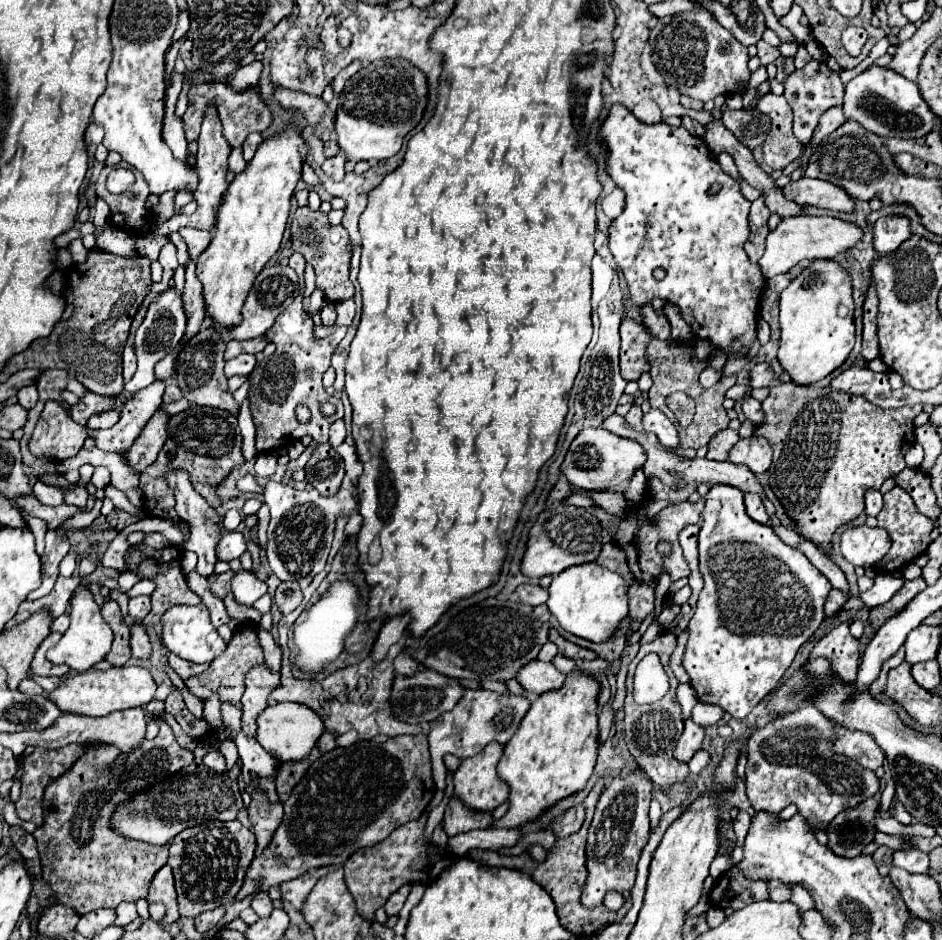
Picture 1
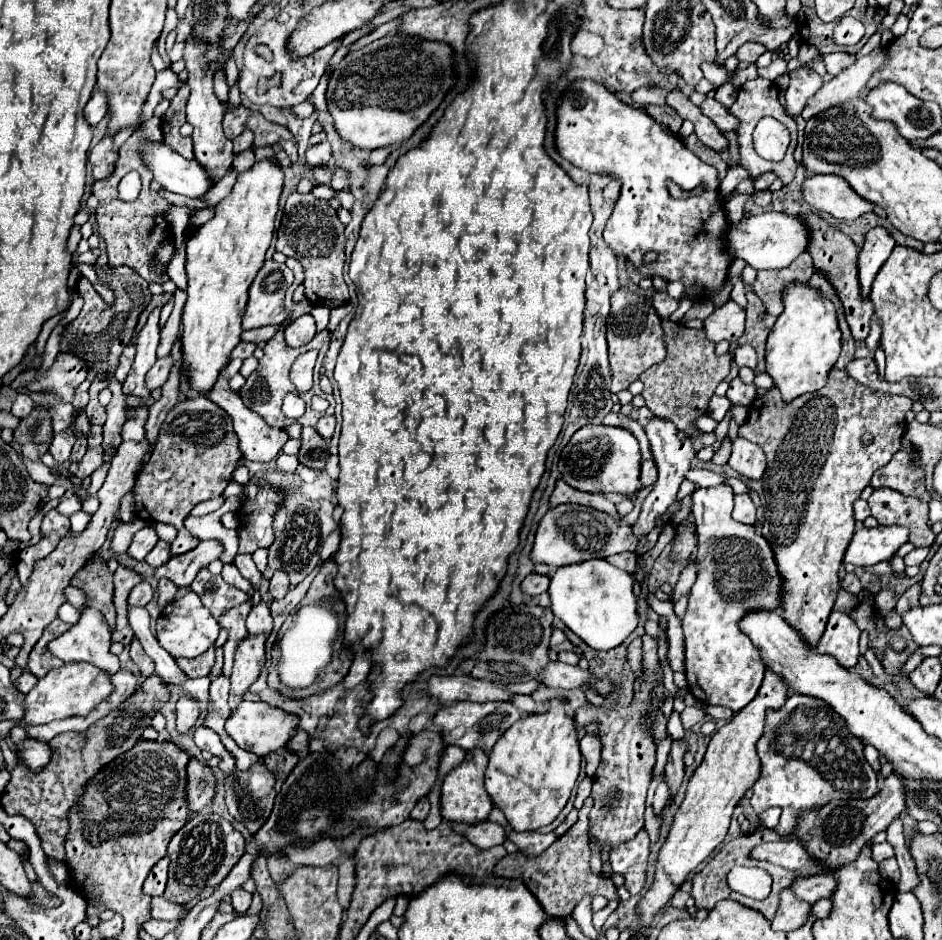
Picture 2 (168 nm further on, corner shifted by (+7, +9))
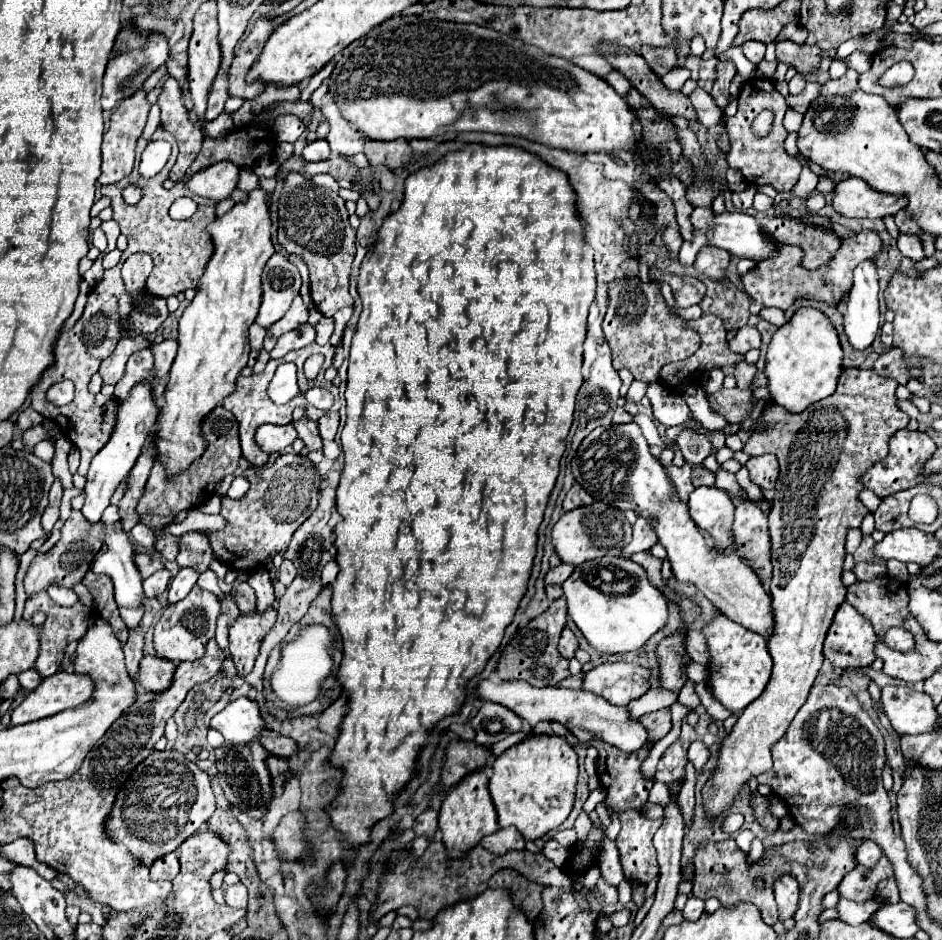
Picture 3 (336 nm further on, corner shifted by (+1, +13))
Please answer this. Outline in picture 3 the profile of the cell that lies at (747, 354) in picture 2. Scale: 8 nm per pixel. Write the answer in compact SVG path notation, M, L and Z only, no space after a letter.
M741 327L735 337L729 341L729 347L733 353L745 355L749 349L759 349L761 343L761 335L755 327Z

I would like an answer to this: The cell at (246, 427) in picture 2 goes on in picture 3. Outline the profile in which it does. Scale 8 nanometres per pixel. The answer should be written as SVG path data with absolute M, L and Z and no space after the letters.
M265 423L255 433L255 443L265 453L279 453L279 451L287 449L295 439L297 439L297 431L291 423L281 425L281 427Z

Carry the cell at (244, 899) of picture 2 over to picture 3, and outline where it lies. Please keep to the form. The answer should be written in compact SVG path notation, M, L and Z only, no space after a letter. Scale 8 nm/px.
M243 883L239 885L231 885L227 887L225 891L225 903L229 907L247 907L247 899L249 899L249 893L247 893L247 887Z

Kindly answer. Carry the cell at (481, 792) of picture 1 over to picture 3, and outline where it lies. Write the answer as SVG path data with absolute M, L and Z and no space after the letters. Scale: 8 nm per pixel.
M473 771L473 775L465 775L461 783L457 783L443 799L439 809L439 827L443 831L443 841L447 845L449 855L459 857L469 851L473 845L481 841L481 837L499 829L497 813L487 789L487 775L485 771Z

